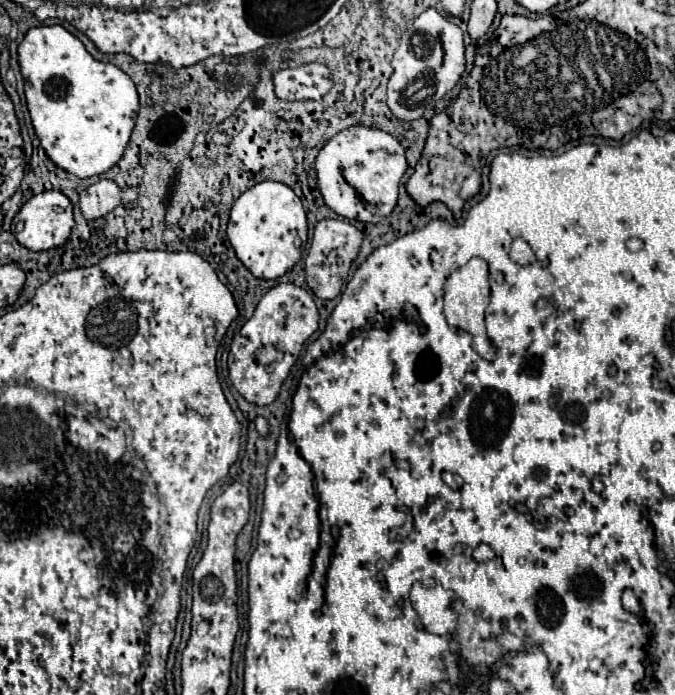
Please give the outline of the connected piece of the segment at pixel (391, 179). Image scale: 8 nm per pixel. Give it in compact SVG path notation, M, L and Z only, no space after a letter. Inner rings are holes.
M354 124L322 146L314 170L318 176L318 190L330 210L348 220L380 222L396 206L398 186L408 170L408 162L402 144L392 134L376 126ZM348 186L354 190L348 190Z

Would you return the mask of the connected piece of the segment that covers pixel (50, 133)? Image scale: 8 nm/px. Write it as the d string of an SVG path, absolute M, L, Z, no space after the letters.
M60 24L30 28L24 34L24 40L18 44L18 64L24 78L26 106L32 118L32 126L48 158L58 168L64 168L66 172L80 178L100 176L110 170L124 154L138 114L138 92L130 76L114 64L94 60L84 44Z

